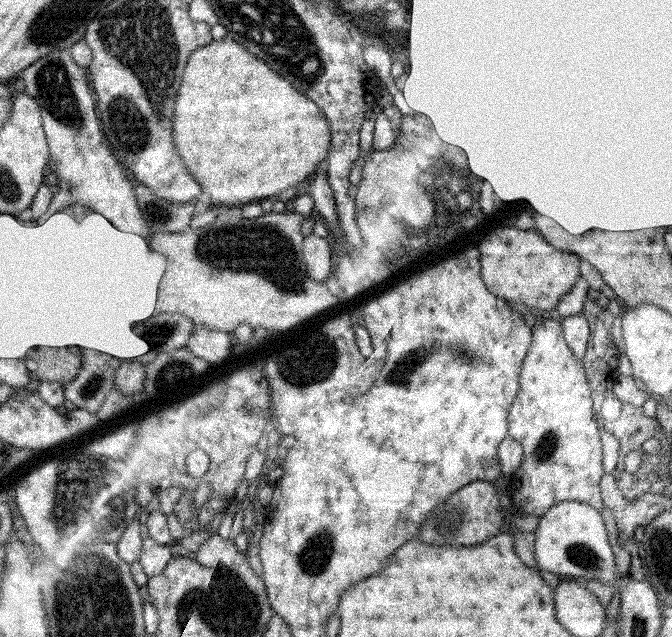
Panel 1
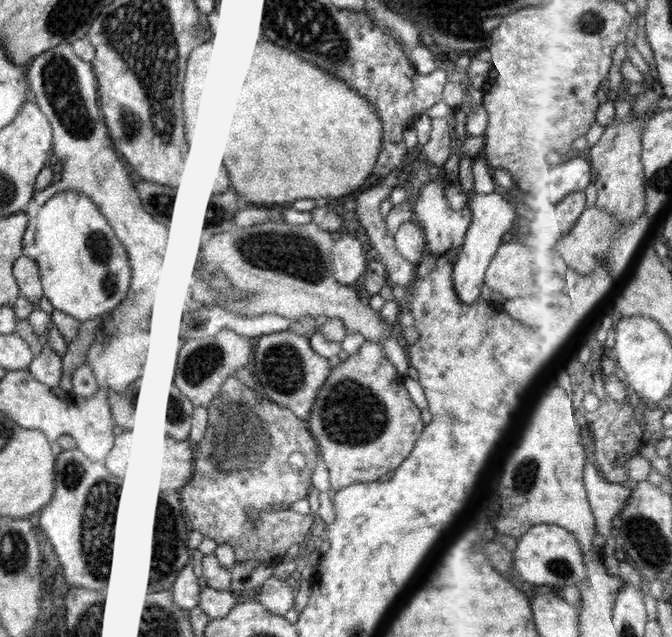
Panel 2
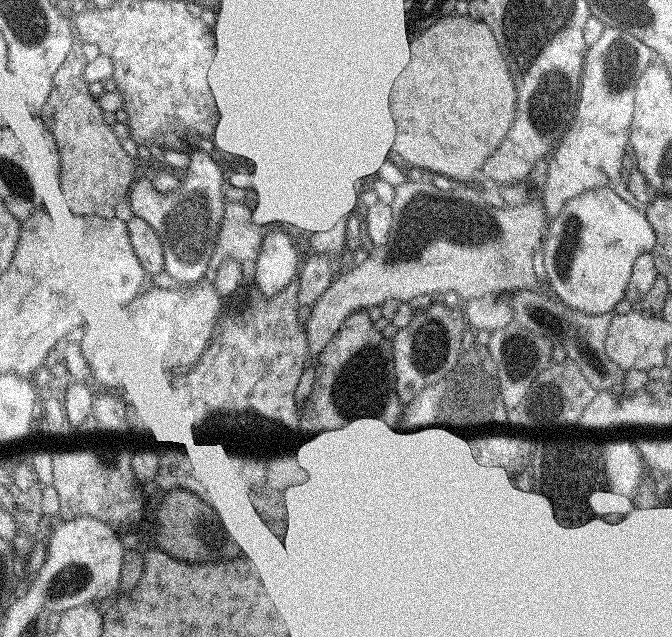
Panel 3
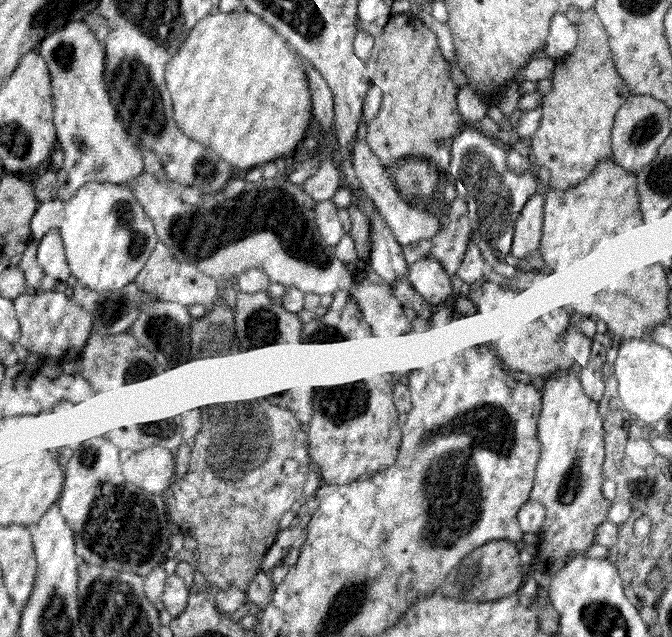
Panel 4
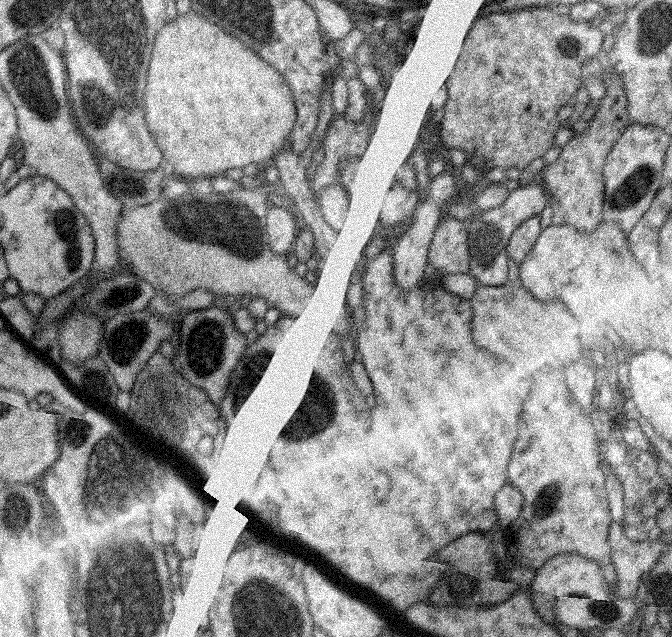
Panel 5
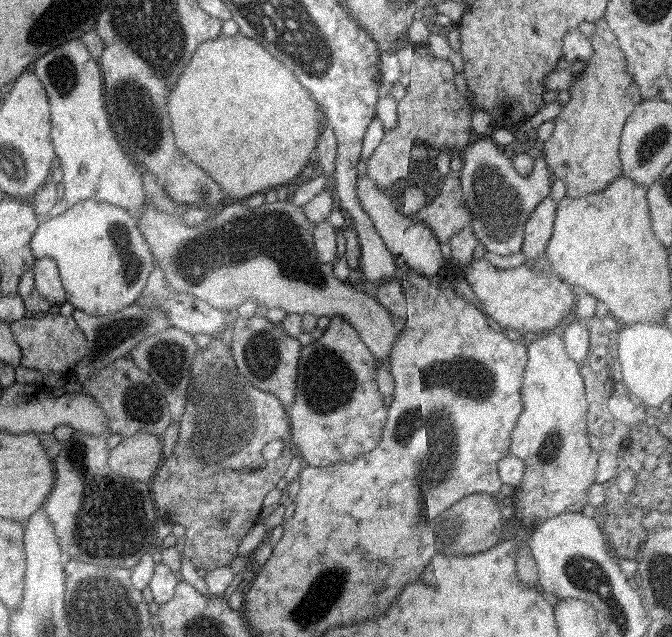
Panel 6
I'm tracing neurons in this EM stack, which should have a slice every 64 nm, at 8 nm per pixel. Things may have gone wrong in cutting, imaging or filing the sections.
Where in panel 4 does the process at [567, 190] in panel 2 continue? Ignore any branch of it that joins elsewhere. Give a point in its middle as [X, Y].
[485, 198]

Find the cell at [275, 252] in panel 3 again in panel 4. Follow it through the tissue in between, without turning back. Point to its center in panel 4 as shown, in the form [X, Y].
[427, 276]

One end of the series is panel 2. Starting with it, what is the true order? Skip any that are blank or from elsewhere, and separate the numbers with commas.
2, 5, 1, 3, 6, 4

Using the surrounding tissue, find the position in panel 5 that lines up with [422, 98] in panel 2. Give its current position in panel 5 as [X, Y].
[337, 59]

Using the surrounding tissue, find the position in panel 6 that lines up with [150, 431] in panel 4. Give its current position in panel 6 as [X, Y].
[137, 420]

